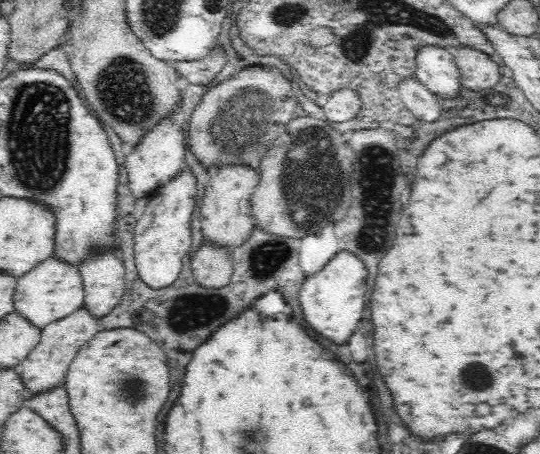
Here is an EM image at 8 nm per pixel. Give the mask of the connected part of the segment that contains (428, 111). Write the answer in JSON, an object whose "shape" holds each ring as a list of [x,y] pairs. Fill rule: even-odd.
{"shape":[[[415,78],[407,79],[399,84],[400,101],[419,122],[435,122],[440,117],[442,108],[439,98],[431,94],[421,82]]]}

